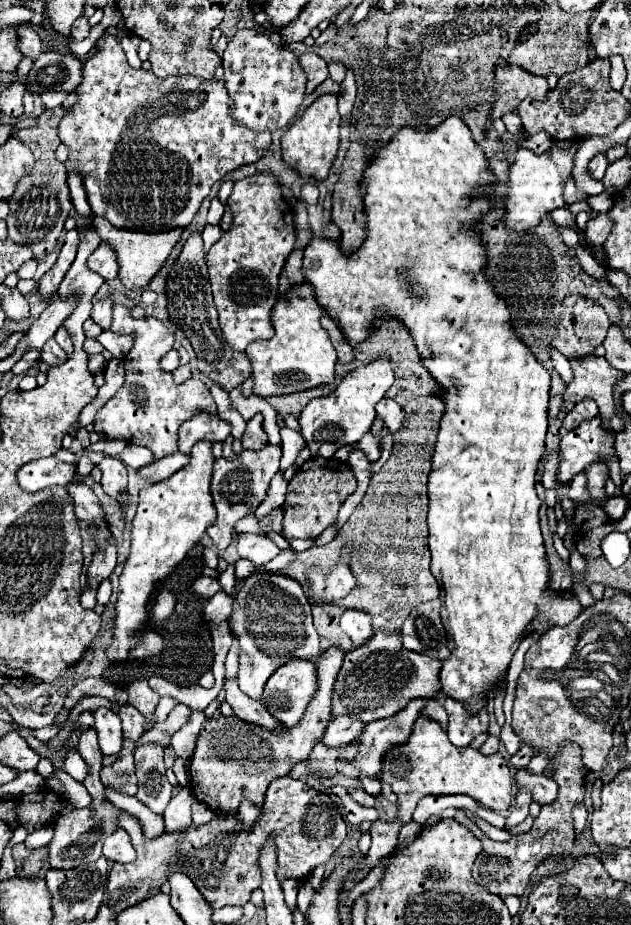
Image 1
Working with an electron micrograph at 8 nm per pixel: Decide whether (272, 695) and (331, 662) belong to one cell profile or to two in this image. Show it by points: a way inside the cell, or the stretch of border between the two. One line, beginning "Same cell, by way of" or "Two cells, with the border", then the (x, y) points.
Two cells, with the border (286, 729), (293, 728), (303, 719), (311, 700), (314, 699), (315, 692), (318, 691), (318, 668), (316, 661)

